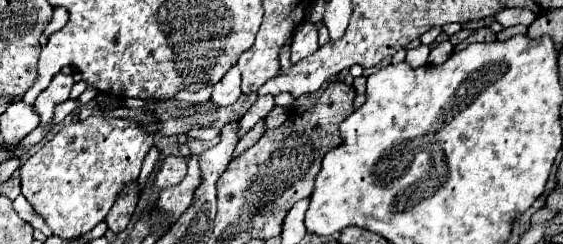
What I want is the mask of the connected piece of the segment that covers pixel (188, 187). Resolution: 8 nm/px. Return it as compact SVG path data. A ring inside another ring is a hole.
M192 155L188 157L188 175L184 177L184 181L176 189L172 187L172 191L164 191L164 195L160 197L160 207L164 207L164 211L174 211L172 223L180 217L180 213L188 209L188 203L192 201L198 185L200 185L198 155Z

